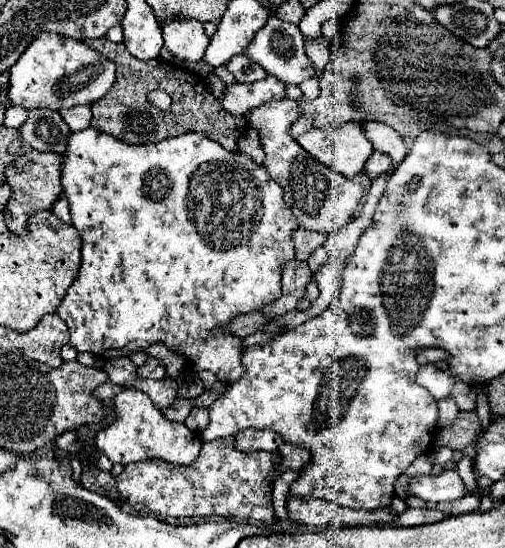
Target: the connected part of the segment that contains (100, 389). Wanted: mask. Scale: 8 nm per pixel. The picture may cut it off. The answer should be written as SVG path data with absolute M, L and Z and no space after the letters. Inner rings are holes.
M106 381L106 383L102 383L102 385L98 385L98 387L94 389L94 397L96 397L98 401L112 401L120 391L122 391L120 385L114 385L112 381Z

